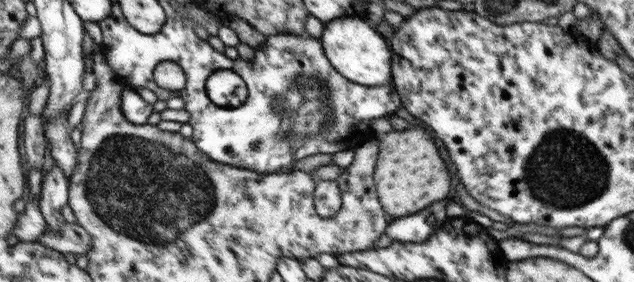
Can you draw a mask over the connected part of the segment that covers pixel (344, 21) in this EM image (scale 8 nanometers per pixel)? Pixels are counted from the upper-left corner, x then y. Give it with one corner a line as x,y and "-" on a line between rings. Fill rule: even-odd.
344,17
324,23
320,38
325,56
344,78
362,86
384,86
392,81
393,52
370,21
360,17

